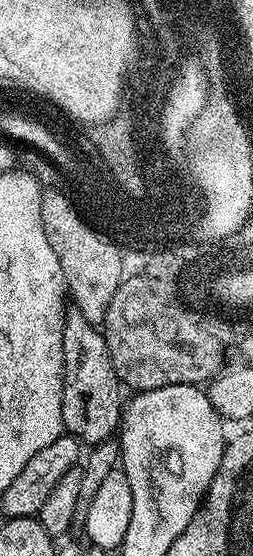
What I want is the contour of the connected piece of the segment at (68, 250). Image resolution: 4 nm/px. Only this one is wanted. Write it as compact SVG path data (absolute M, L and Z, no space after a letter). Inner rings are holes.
M46 189L42 193L40 218L47 242L63 268L66 291L74 307L94 324L104 323L107 308L125 274L117 244L107 246L99 242L95 238L96 232L79 217L72 201L60 189ZM73 282L77 282L77 286L73 286Z

